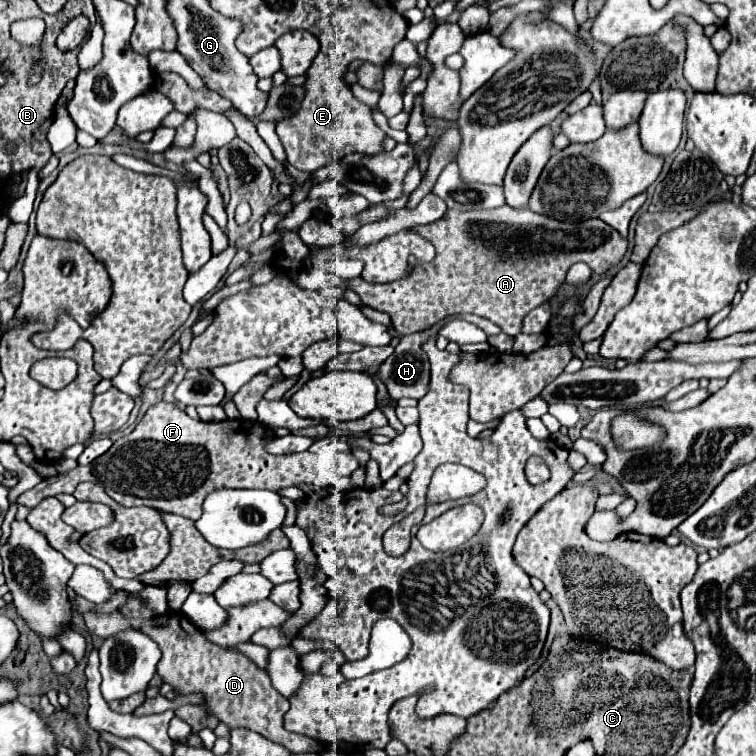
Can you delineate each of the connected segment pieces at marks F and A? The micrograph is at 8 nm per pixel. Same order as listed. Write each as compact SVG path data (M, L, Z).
M158 402L152 406L144 418L136 424L136 428L128 434L118 438L110 450L94 460L88 466L76 466L74 470L66 474L58 474L52 478L44 478L38 486L18 496L18 504L26 508L34 508L40 500L48 496L56 496L60 492L72 494L80 482L94 482L102 484L106 494L110 494L112 500L116 500L120 506L150 506L160 512L170 512L178 516L186 516L190 520L198 520L202 516L202 502L204 498L220 488L266 488L266 490L280 490L286 486L300 486L300 484L312 484L314 482L314 454L300 452L300 454L288 454L288 456L272 456L264 450L266 434L270 434L266 428L262 428L258 422L236 422L236 420L224 420L224 422L198 422L192 420L186 412L178 410L174 404Z
M506 204L500 208L494 208L494 210L472 210L472 212L448 210L448 214L444 214L436 224L420 226L416 230L434 244L436 258L426 264L412 262L412 270L406 278L394 280L390 284L370 284L362 278L354 278L348 284L344 284L338 280L338 276L334 276L330 272L310 268L310 270L302 270L292 282L298 284L298 288L306 288L306 290L336 288L336 286L350 288L362 298L362 302L364 302L364 298L368 298L366 306L386 312L392 318L394 330L398 334L424 332L432 324L440 322L442 318L446 318L450 314L468 312L468 314L488 318L490 322L500 326L504 334L516 336L522 330L522 318L532 308L548 302L548 298L556 294L558 286L564 282L566 272L572 264L582 260L592 268L592 272L606 272L620 262L620 258L626 254L626 248L628 248L626 238L622 238L612 226L604 224L598 218L584 220L580 224L558 222L554 218L536 214L528 208L516 210Z

